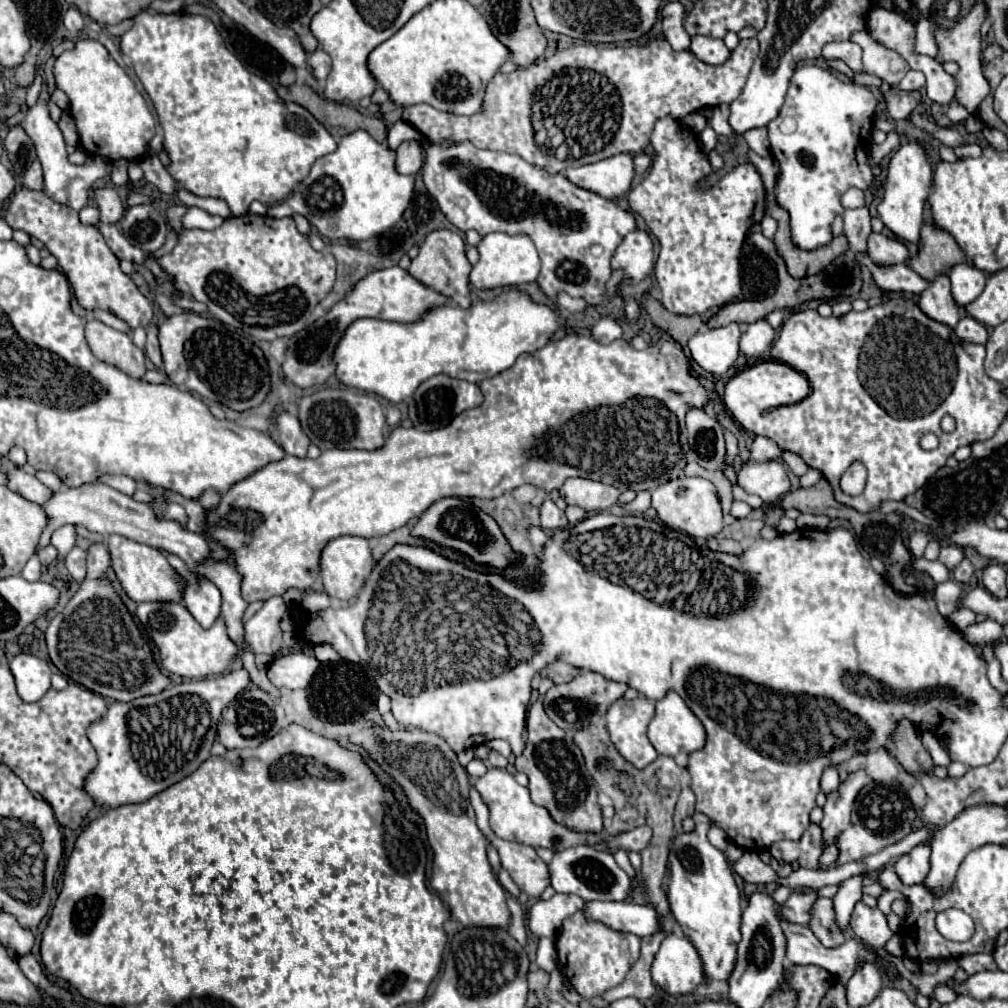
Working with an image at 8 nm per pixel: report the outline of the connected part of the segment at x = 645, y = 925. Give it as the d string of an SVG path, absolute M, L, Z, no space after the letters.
M587 902L583 914L591 922L603 922L607 928L631 932L639 938L659 930L657 912L645 904L633 902Z

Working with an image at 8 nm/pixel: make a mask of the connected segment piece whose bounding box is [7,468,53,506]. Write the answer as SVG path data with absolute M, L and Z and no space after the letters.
M9 468L7 470L7 488L21 494L23 498L27 498L29 502L35 504L45 504L51 498L51 490L47 486L43 486L35 476L23 472L21 468Z

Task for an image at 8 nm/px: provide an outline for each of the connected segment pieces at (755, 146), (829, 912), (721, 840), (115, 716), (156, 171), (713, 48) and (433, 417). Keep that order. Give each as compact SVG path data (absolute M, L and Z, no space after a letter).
M753 128L743 134L749 148L759 156L769 156L769 140L767 128Z
M819 898L813 904L813 918L811 918L811 932L819 938L825 948L835 948L845 942L843 930L839 930L835 922L833 902L829 898Z
M713 824L713 826L709 828L707 838L709 838L709 842L711 842L715 848L719 848L719 850L725 850L725 848L727 848L727 836L725 836L723 830L719 830L719 826Z
M233 668L231 672L221 676L173 684L155 696L143 696L131 702L111 702L105 718L91 724L87 730L87 736L93 748L97 750L99 764L87 776L85 790L93 796L95 804L105 808L115 808L123 804L145 802L151 796L163 792L165 788L181 782L211 756L211 746L215 742L215 728L223 708L231 700L235 700L249 684L251 684L249 672L245 668Z
M155 154L139 160L137 164L145 172L145 180L151 182L161 194L173 194L175 192L177 182L171 178L171 174L165 170L165 166L159 162L159 158Z
M691 36L691 52L705 64L721 66L731 56L731 50L725 46L723 40L709 38L709 36Z
M439 374L439 376L433 376L429 380L425 380L415 396L413 396L413 406L409 410L409 418L413 422L413 428L415 430L423 430L423 432L429 432L429 430L437 430L437 428L443 428L447 426L455 416L459 416L463 410L469 410L469 408L475 408L475 406L481 406L483 402L483 394L479 390L477 384L471 384L471 382L465 382L465 380L455 380L451 376L445 376L445 374Z

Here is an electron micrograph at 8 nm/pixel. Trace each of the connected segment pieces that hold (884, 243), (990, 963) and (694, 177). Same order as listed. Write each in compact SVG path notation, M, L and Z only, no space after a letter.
M885 234L869 236L869 258L879 266L905 264L909 260L909 250L901 240L895 240Z
M967 954L961 956L959 964L967 974L975 974L981 970L997 970L997 964L991 954Z
M667 116L655 124L653 136L653 164L649 174L627 194L631 212L643 216L647 228L657 236L661 252L655 264L655 280L661 290L661 304L673 314L703 314L713 306L725 306L727 302L742 294L741 246L751 226L759 224L765 216L765 188L759 172L753 164L741 164L735 170L721 176L711 188L701 188L699 180L713 174L707 154L699 146L699 136L681 124L679 120Z

